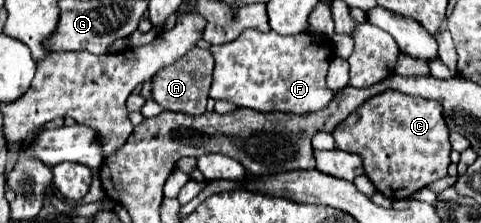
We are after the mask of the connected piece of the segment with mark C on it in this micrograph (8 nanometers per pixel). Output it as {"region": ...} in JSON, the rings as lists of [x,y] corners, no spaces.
{"region":[[[395,89],[369,97],[333,131],[333,137],[337,149],[363,157],[365,175],[379,193],[393,201],[407,199],[415,191],[445,177],[451,163],[449,127],[443,117],[442,105]]]}

